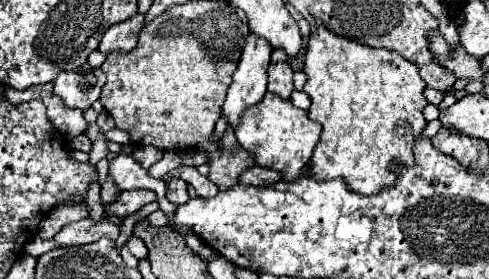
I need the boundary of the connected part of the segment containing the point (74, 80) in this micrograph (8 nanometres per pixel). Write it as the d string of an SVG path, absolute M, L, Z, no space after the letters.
M87 63L75 71L63 71L55 79L53 93L63 99L63 103L71 109L89 109L101 93L105 83L105 73L97 67L91 69Z

